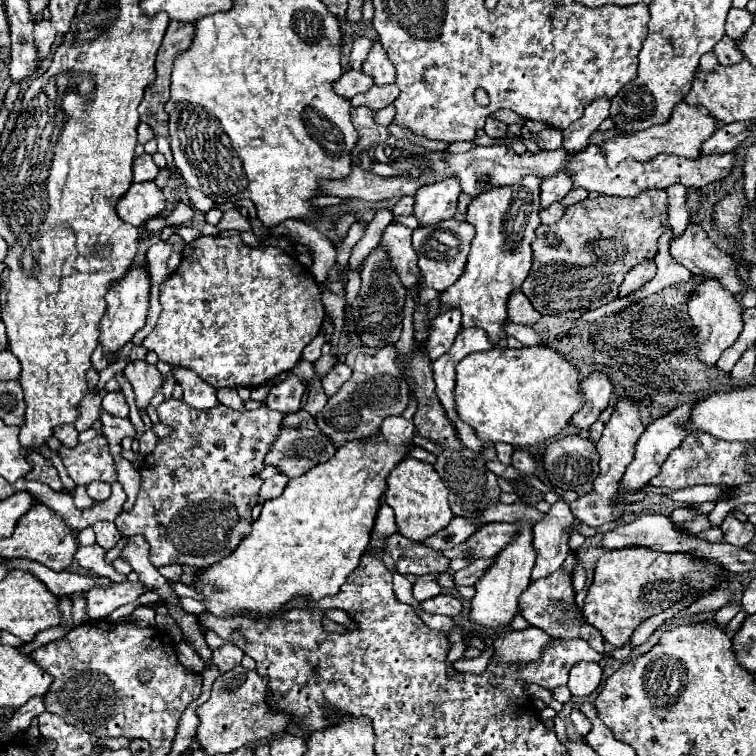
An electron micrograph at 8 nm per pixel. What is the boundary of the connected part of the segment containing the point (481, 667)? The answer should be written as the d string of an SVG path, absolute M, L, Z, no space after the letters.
M486 649L480 657L476 657L476 659L460 659L460 661L456 661L454 663L454 667L458 669L458 671L466 671L466 673L484 673L486 671L486 667L488 667L488 661L490 661L490 657L492 657L492 649Z

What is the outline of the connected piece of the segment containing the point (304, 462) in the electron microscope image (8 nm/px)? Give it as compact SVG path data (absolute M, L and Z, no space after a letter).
M282 427L278 439L272 445L272 453L268 453L268 457L266 457L266 465L276 465L288 477L300 477L302 473L310 471L318 463L320 463L320 459L310 457L310 429L288 429L288 427Z

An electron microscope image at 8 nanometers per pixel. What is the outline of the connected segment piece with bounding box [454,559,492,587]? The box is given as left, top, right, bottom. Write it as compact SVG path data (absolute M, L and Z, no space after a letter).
M476 559L472 561L466 569L460 569L454 573L454 585L474 585L474 581L480 579L480 573L484 573L484 569L492 563L492 559Z

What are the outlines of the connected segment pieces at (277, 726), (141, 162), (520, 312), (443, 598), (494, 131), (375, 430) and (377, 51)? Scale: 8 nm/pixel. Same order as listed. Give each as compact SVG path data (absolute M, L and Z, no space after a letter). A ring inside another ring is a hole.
M236 665L230 673L220 675L212 685L212 697L198 709L200 725L196 737L208 755L228 753L260 737L270 739L288 725L288 713L272 709L268 703L268 679L260 677L256 669ZM228 679L232 689L228 689Z
M144 153L134 159L134 181L152 181L158 175L158 167L152 161L152 155Z
M514 291L508 297L506 309L508 309L508 319L522 323L522 325L532 325L540 319L540 313L530 305L530 301L526 299L526 295L522 291Z
M440 593L432 599L426 599L420 603L420 609L426 611L426 613L438 613L438 615L448 615L448 617L454 617L460 613L462 609L462 603L458 597L450 595L450 593Z
M488 117L486 125L484 125L484 131L490 137L506 137L506 129L508 129L508 125L504 125L502 121L498 121L494 117Z
M354 347L346 355L346 365L352 369L350 381L346 381L336 395L332 395L316 415L316 423L324 435L334 443L346 443L354 439L366 439L380 435L380 425L390 415L402 415L410 401L410 391L404 377L398 375L394 365L396 349L394 347ZM324 417L326 421L320 421Z
M374 41L364 65L362 65L362 71L370 77L374 77L374 83L376 85L386 85L386 83L394 83L394 65L388 61L386 57L386 51L384 47L380 45L380 41Z

